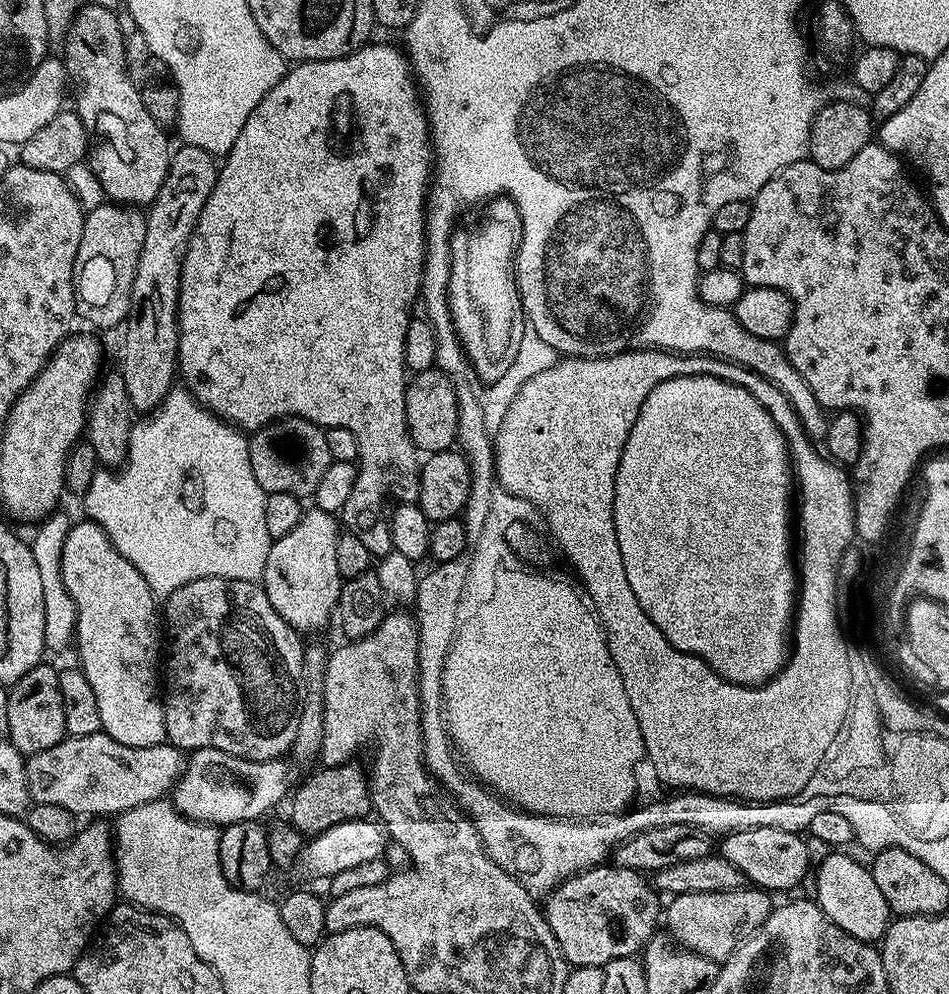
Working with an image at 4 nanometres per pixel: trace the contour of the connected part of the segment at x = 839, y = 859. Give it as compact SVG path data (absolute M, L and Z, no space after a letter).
M832 850L827 853L828 857L825 858L824 861L821 862L820 865L815 865L814 868L814 876L816 872L816 896L814 895L815 903L819 904L820 909L826 914L826 918L830 918L830 922L834 922L834 926L838 926L842 930L846 930L846 934L850 934L854 938L858 938L859 940L867 940L869 942L879 942L884 938L884 931L888 928L890 923L890 909L888 907L888 903L886 902L886 898L882 894L882 890L878 890L878 882L874 882L874 874L872 873L871 867L867 863L859 864L858 861L855 860L852 856L847 856L849 853L844 850Z

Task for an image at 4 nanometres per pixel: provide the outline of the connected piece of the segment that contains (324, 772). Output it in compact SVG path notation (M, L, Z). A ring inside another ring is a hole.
M356 762L339 764L333 768L321 767L320 772L316 772L300 789L295 789L292 800L292 816L290 823L298 829L301 834L315 834L322 830L330 830L330 826L338 826L347 820L358 820L367 817L373 811L372 793L370 791L370 780L362 769L356 765Z

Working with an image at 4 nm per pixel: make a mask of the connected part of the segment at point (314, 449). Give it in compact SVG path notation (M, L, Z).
M285 416L283 420L273 420L271 424L251 433L248 449L250 450L250 470L254 470L254 478L258 486L262 486L265 494L294 494L301 498L315 497L318 482L322 474L332 465L330 450L326 447L326 434L319 424L304 420L300 416Z

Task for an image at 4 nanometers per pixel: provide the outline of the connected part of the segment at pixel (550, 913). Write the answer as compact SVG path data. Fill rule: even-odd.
M605 862L571 876L547 893L548 901L543 901L542 911L569 965L598 968L614 958L636 956L657 935L656 923L662 920L659 899L645 873Z

